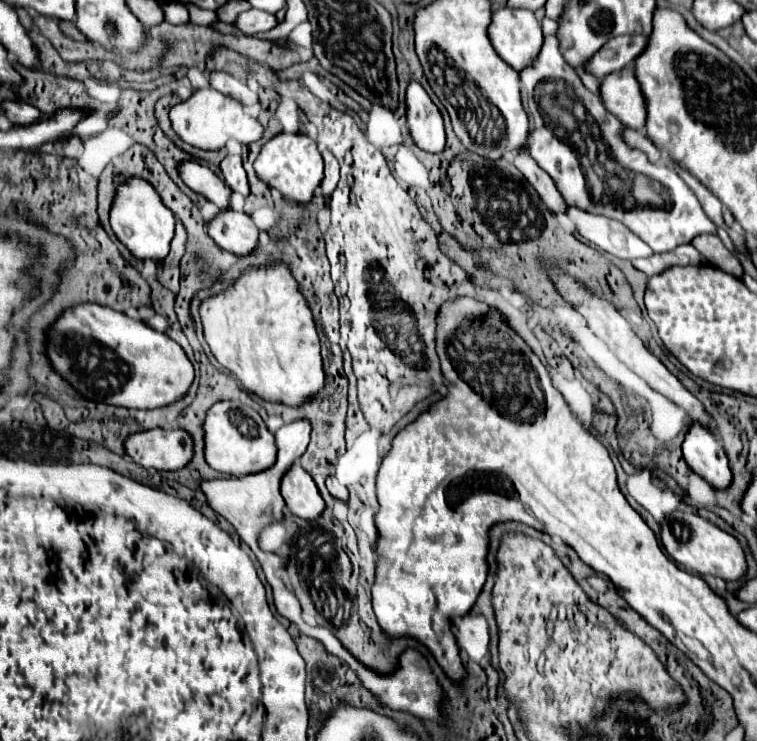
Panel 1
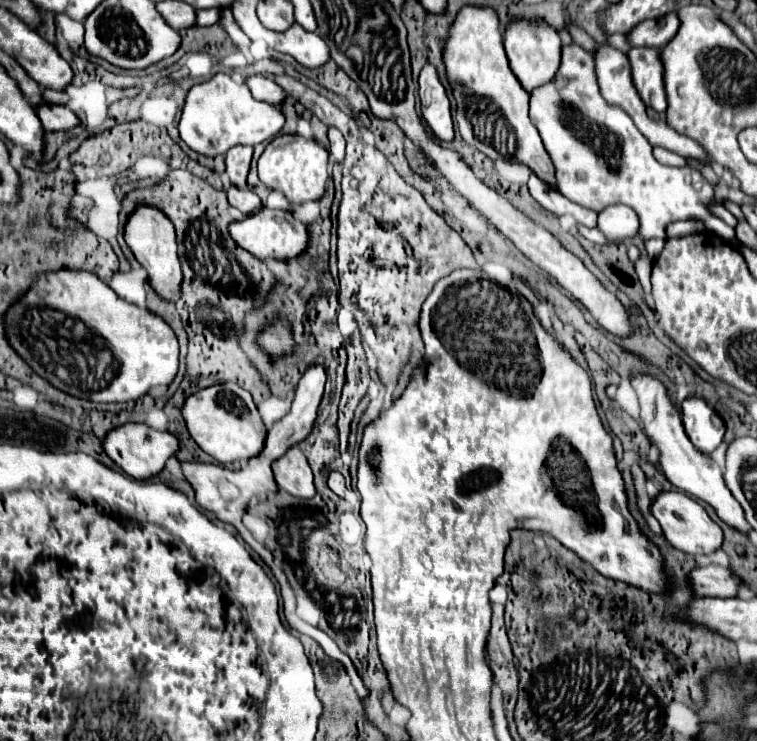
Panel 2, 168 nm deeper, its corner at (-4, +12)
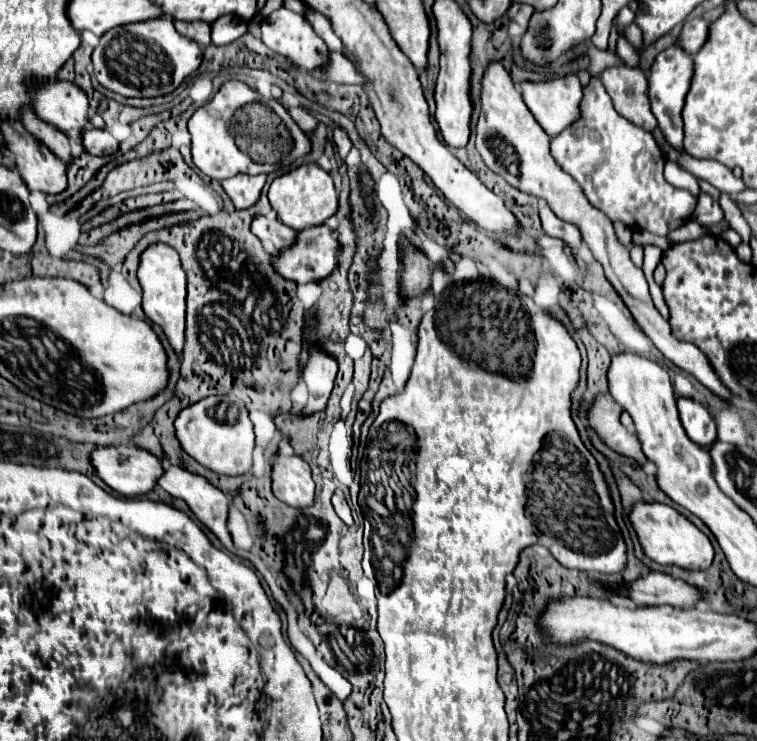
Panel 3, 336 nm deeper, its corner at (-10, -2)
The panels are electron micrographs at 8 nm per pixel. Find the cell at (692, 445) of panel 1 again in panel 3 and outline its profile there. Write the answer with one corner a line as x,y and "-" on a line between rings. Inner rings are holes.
678,398
678,414
686,434
700,446
710,448
716,440
716,424
704,404
692,398

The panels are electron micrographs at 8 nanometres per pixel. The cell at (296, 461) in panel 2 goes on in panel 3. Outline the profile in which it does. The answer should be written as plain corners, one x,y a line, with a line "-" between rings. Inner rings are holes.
276,454
272,462
272,492
292,508
308,508
314,502
314,480
304,458

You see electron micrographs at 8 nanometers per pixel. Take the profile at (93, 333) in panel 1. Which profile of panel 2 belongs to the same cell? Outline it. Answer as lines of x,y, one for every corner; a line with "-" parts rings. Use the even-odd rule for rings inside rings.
84,270
40,276
6,314
6,330
10,346
38,376
94,402
128,402
154,386
170,386
180,366
174,330
160,316
118,298
96,274

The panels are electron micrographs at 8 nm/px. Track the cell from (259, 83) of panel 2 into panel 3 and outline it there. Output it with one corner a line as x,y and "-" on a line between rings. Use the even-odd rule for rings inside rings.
290,108
288,112
290,116
294,116
294,120
298,120
298,126
304,132
314,132
318,128
318,120
312,114
308,114
304,108

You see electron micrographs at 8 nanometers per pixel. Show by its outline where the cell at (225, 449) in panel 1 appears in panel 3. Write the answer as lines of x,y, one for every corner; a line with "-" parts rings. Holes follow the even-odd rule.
208,396
192,406
186,406
176,416
174,428
184,452
190,454
202,466
226,476
242,476
250,472
254,452
254,430
244,402
236,396

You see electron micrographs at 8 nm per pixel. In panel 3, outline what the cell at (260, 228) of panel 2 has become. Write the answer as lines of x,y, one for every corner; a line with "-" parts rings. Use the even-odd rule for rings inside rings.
328,226
308,228
298,234
298,244
294,244
294,248
286,248
286,252
274,260
274,268
298,284
324,280
338,264
338,250
340,242

